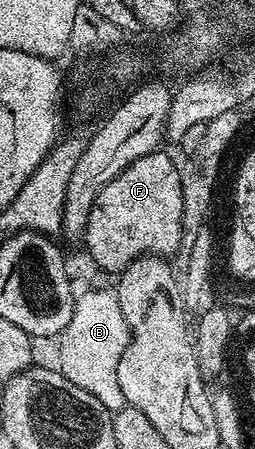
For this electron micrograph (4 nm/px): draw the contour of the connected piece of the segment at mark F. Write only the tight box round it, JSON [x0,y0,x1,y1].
[82,151,186,275]

